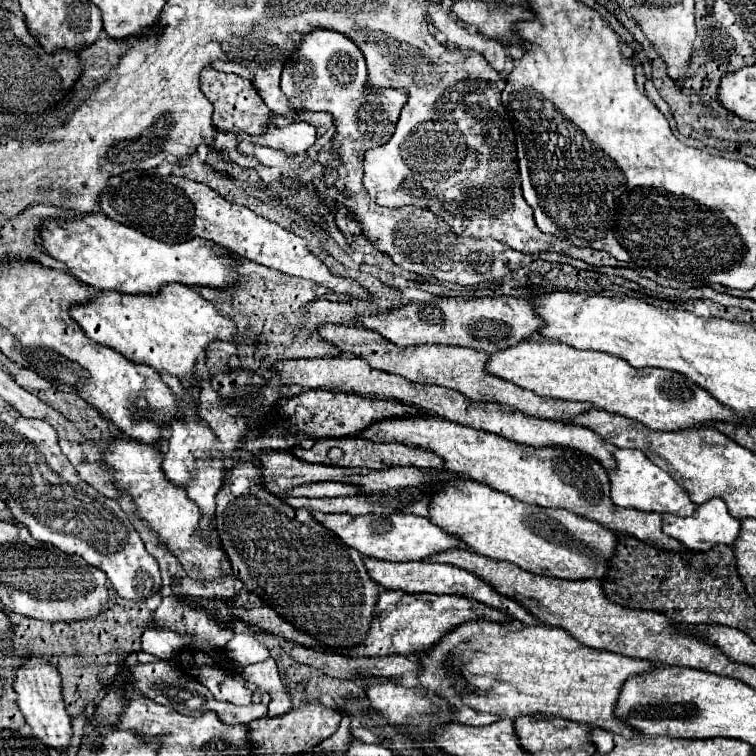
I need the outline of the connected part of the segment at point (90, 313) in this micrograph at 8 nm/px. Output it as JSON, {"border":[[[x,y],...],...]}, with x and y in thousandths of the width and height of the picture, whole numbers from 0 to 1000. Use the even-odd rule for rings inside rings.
{"border":[[[221,376],[205,392],[168,392],[160,386],[131,386],[120,399],[94,407],[94,418],[115,444],[144,458],[179,481],[194,481],[208,492],[224,492],[247,511],[269,511],[261,495],[263,466],[274,466],[284,450],[306,450],[313,431],[295,418],[263,386],[242,376]]]}

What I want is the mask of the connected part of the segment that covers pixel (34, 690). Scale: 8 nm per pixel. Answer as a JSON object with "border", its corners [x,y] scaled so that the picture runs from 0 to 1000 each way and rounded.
{"border":[[[49,870],[36,873],[30,881],[22,884],[17,910],[22,915],[25,939],[30,942],[36,958],[41,960],[44,974],[52,981],[62,984],[65,989],[73,989],[75,995],[89,997],[97,963],[94,963],[94,950],[86,942],[83,918],[81,918],[81,897],[78,897],[75,884],[60,873],[49,873]]]}

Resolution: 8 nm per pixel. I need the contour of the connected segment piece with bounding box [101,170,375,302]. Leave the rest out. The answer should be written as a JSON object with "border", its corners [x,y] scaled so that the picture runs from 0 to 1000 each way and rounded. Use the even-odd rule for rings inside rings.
{"border":[[[194,225],[163,228],[160,233],[144,238],[144,249],[134,257],[134,278],[147,291],[168,296],[205,317],[229,323],[255,315],[271,315],[319,341],[356,354],[366,354],[382,365],[414,370],[446,389],[459,389],[464,394],[485,399],[496,397],[496,392],[467,368],[438,362],[430,347],[409,333],[409,323],[403,315],[372,302],[364,294],[351,291],[348,286],[340,286],[324,272],[295,265],[276,246],[247,238],[242,233],[208,233]]]}

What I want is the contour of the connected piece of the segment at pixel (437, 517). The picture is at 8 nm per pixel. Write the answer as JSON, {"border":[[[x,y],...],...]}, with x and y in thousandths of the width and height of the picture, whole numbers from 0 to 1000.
{"border":[[[599,635],[570,661],[567,685],[597,706],[604,706],[626,730],[652,741],[671,741],[681,749],[718,762],[747,767],[798,767],[803,735],[813,728],[813,706],[790,690],[753,675],[705,669],[660,653],[649,643],[626,635]]]}

